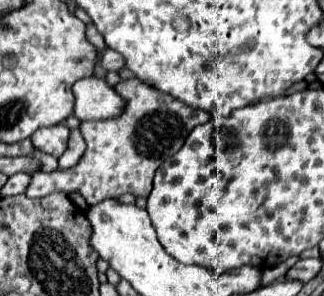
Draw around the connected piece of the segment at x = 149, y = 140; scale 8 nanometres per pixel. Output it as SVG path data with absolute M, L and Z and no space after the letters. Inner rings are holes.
M127 79L119 83L119 95L125 99L125 111L117 119L107 121L83 121L81 135L87 143L87 151L81 157L75 169L45 173L39 171L31 177L31 183L25 189L25 195L31 199L39 199L51 195L55 191L61 193L81 193L87 205L97 205L105 199L119 197L123 193L131 193L135 197L147 197L151 193L153 175L159 165L173 153L177 153L193 127L199 125L197 111L151 85L141 83L139 79Z

